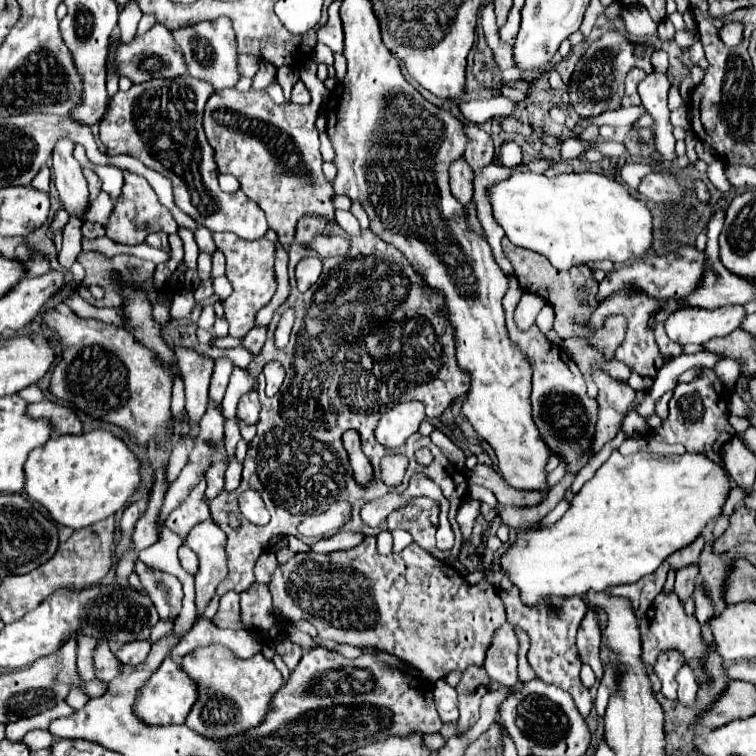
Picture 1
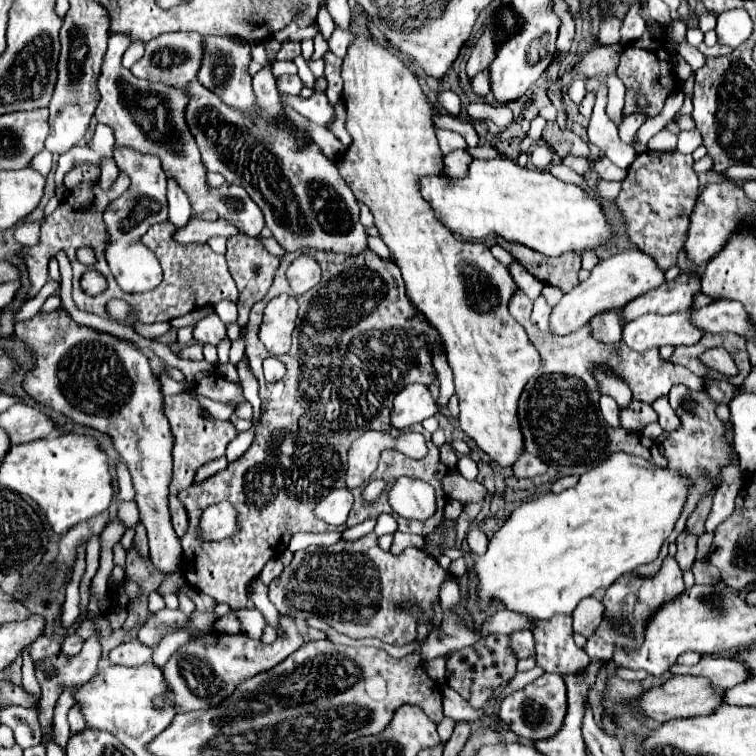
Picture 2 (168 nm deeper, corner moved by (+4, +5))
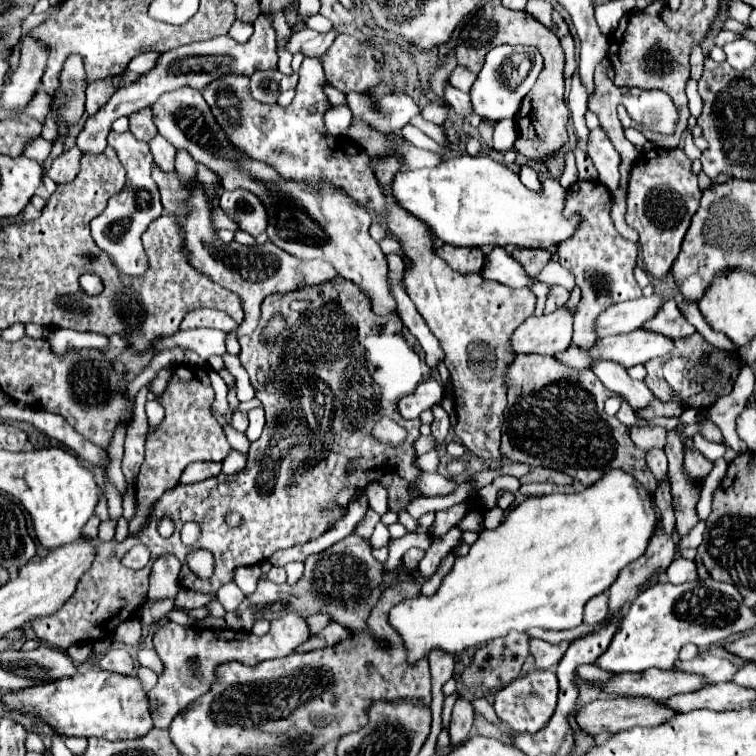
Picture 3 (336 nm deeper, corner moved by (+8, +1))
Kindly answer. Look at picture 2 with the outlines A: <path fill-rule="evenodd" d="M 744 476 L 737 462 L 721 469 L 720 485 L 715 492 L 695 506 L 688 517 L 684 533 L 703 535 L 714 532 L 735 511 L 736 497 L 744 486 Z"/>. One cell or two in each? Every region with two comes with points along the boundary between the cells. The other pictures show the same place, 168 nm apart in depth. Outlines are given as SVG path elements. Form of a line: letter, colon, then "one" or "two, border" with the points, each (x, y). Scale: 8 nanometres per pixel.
A: two, border (711, 495), (711, 508), (704, 522), (706, 531)

